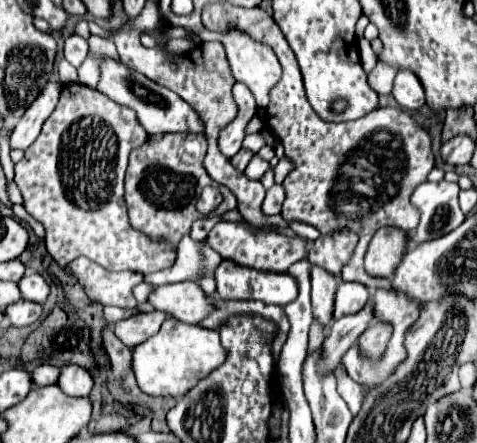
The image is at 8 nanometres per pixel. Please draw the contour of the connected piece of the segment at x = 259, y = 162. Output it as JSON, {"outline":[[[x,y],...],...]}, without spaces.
{"outline":[[[254,154],[252,156],[252,160],[248,162],[248,166],[246,166],[246,176],[248,178],[254,178],[254,180],[260,180],[260,176],[266,172],[270,168],[270,164],[266,162],[266,160],[262,160],[258,154]]]}

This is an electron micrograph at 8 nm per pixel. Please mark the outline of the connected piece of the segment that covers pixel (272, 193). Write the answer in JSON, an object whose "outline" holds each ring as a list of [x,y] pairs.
{"outline":[[[274,184],[272,188],[268,188],[264,204],[262,204],[264,214],[280,214],[284,198],[286,198],[286,190],[282,184]]]}

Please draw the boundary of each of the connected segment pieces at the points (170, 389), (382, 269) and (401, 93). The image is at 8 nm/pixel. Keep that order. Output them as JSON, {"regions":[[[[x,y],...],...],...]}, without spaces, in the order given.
{"regions":[[[[176,318],[164,320],[160,332],[138,344],[132,352],[132,370],[138,388],[150,396],[182,398],[198,380],[208,376],[226,360],[226,350],[220,344],[216,330],[206,330],[194,324],[184,324]]],[[[382,228],[374,234],[366,258],[364,268],[370,276],[390,278],[394,274],[396,264],[402,260],[406,252],[406,232],[398,228]]],[[[400,70],[396,80],[394,80],[394,90],[392,96],[398,100],[398,104],[406,110],[418,110],[424,106],[426,98],[424,98],[424,88],[418,80],[418,76],[414,76],[414,72],[410,70]]]]}

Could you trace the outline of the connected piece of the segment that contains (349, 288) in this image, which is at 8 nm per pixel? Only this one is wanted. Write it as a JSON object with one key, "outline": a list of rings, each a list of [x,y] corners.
{"outline":[[[340,282],[338,290],[336,290],[336,298],[334,298],[334,320],[340,318],[342,314],[354,314],[358,310],[362,310],[368,302],[370,294],[366,290],[366,286],[358,284],[358,282]]]}

